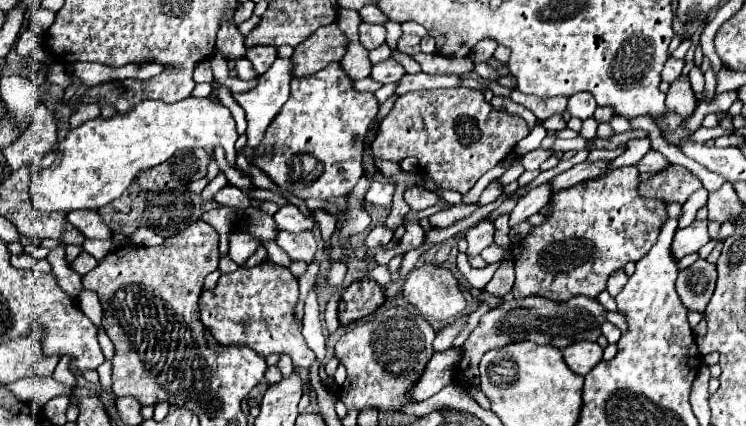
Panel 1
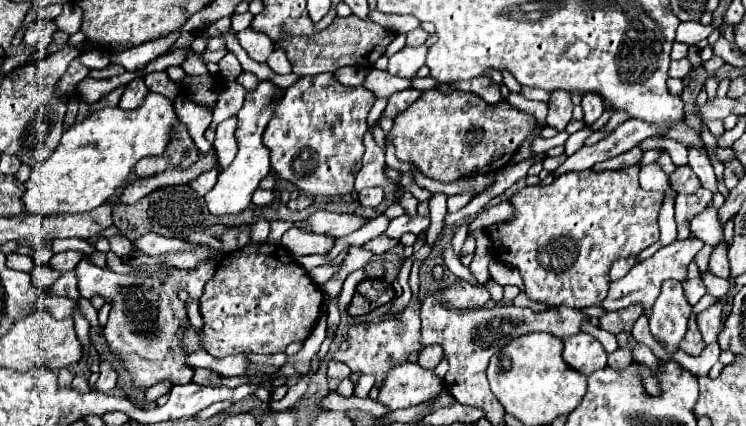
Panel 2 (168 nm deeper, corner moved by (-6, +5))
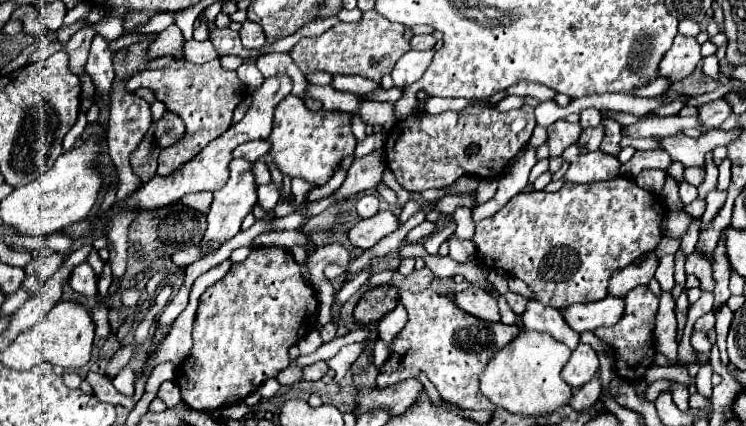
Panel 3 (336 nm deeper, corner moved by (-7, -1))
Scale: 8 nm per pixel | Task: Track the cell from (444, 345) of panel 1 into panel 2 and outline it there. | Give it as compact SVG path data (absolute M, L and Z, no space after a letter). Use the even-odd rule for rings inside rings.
M434 343L430 347L424 347L424 351L420 355L420 365L434 369L440 363L440 359L442 359L442 349L438 347L438 343Z

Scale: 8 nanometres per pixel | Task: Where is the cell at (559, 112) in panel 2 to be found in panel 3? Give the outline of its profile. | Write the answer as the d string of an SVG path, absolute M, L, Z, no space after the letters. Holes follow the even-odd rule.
M559 119L553 125L549 125L547 127L547 133L549 133L547 143L549 143L549 149L551 149L551 157L559 157L569 145L577 143L581 131L583 129L579 125L567 123L565 119Z

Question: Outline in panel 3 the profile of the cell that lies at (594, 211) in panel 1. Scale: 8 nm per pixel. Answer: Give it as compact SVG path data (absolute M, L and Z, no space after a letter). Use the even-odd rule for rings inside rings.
M631 177L591 183L567 181L557 193L533 191L511 197L495 215L477 223L473 245L477 249L477 259L487 267L515 275L537 293L537 299L543 305L563 309L573 303L589 303L607 297L607 283L613 271L619 271L641 255L655 251L663 237L661 213L665 213L665 207L659 197L641 189Z

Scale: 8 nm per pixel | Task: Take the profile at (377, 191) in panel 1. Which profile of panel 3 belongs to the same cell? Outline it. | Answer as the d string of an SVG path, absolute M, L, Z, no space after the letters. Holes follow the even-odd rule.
M367 193L367 195L359 197L359 201L357 201L357 213L359 213L359 217L363 217L363 219L371 217L377 211L379 211L379 199L375 195Z

